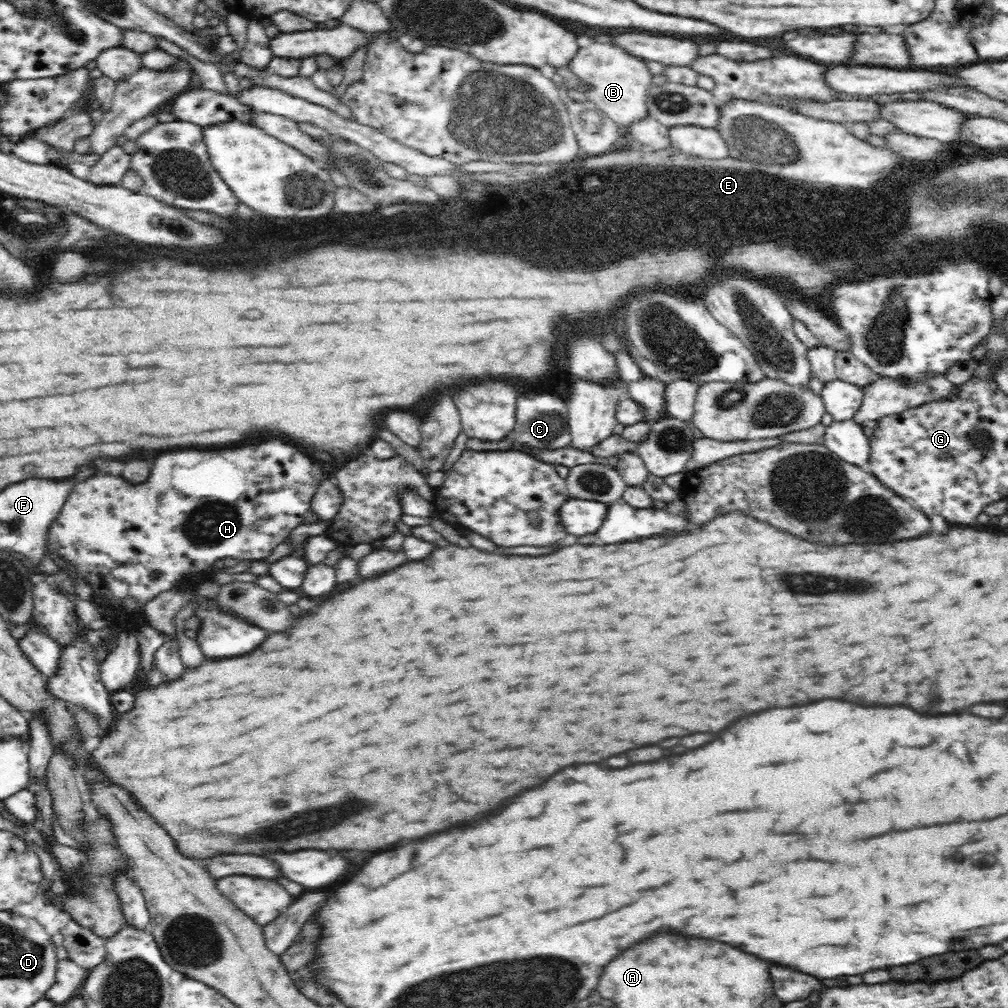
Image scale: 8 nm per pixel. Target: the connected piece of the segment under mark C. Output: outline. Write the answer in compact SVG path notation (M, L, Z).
M544 390L532 394L520 394L515 400L515 425L498 442L482 444L482 450L512 450L536 452L536 450L568 450L570 436L566 425L567 403L555 394Z

